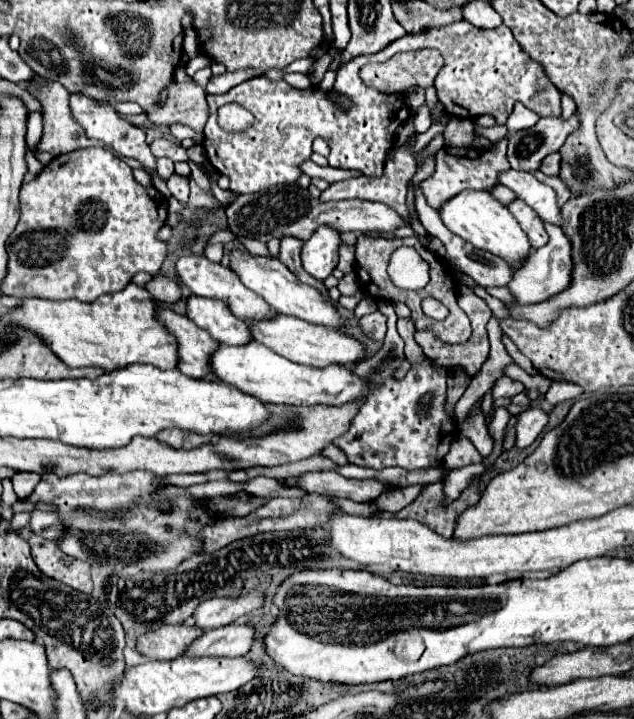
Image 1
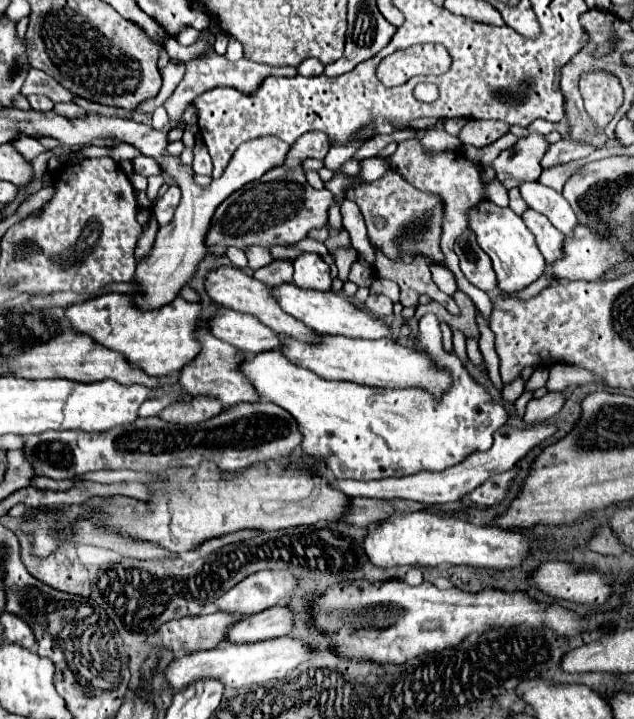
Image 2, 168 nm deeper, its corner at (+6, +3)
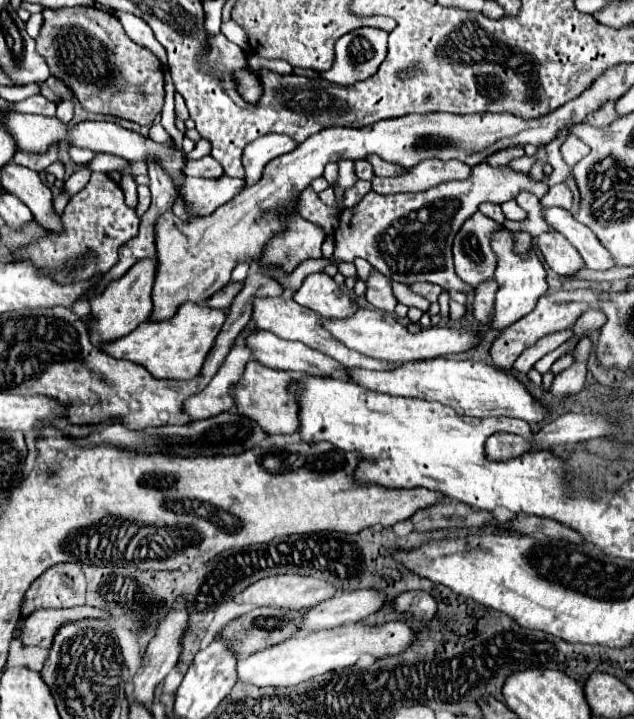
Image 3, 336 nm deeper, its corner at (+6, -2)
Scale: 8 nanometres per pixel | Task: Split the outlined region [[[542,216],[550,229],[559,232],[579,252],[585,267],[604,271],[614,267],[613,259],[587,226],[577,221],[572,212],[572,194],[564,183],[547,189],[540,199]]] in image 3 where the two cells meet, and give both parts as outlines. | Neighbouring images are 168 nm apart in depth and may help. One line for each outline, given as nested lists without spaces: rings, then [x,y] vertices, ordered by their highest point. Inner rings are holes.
[[[558,183],[547,189],[545,195],[540,199],[540,203],[542,207],[560,206],[560,208],[572,211],[572,194],[564,183]]]
[[[560,206],[542,207],[542,216],[550,229],[559,232],[579,252],[585,267],[604,271],[614,267],[613,259],[587,226],[577,221],[574,213]]]

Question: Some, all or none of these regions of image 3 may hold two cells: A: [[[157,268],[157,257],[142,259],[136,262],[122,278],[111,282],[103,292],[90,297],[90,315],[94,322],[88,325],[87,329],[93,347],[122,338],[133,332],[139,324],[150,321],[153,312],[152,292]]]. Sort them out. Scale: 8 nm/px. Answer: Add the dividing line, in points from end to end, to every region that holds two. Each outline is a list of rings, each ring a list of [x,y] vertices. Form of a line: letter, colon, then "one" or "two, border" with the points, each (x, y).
A: one

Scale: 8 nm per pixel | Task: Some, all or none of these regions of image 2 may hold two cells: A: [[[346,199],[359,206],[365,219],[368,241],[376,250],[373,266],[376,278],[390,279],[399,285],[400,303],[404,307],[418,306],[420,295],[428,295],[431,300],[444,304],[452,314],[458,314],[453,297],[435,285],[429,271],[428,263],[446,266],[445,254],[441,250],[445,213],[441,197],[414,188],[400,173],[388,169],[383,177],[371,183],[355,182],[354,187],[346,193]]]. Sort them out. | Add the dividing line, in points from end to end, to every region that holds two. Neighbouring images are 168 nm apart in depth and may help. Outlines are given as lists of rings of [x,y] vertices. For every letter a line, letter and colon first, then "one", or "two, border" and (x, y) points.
A: two, border (376, 251), (390, 259), (407, 262), (420, 256), (428, 262)

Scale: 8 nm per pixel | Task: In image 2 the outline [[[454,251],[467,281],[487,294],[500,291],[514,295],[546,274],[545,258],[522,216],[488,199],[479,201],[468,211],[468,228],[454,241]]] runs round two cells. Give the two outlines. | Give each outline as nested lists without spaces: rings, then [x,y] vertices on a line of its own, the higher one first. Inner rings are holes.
[[[488,199],[481,200],[468,211],[468,228],[476,235],[479,247],[489,255],[496,274],[497,291],[502,294],[514,295],[546,274],[545,258],[533,233],[525,226],[522,216],[511,208],[498,207]]]
[[[465,229],[454,241],[454,251],[459,260],[459,267],[467,281],[486,291],[497,291],[497,279],[489,255],[479,247],[476,235],[471,229]]]

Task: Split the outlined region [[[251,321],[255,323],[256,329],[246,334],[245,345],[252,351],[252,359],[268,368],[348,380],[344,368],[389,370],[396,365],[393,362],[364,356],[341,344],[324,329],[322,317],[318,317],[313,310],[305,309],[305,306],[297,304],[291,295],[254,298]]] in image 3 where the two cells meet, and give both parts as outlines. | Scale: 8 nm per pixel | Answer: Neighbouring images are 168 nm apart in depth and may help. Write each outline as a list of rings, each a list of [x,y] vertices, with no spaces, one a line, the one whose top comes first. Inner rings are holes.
[[[291,295],[282,297],[256,297],[252,300],[252,315],[251,321],[255,323],[255,327],[260,330],[272,332],[278,338],[283,338],[289,341],[299,341],[306,344],[312,350],[317,350],[326,355],[326,357],[333,358],[339,362],[344,368],[357,368],[368,370],[389,370],[393,369],[396,363],[379,360],[378,358],[370,358],[364,356],[360,352],[351,350],[339,342],[333,335],[330,334],[322,326],[322,317],[318,317],[313,310],[305,309],[293,300]]]
[[[256,328],[246,334],[244,342],[246,347],[252,351],[252,359],[261,362],[261,364],[268,368],[276,368],[296,374],[306,373],[337,380],[348,380],[344,366],[339,364],[339,362],[333,360],[333,358],[326,357],[322,352],[310,349],[309,346],[299,341],[289,341],[278,338],[278,336],[275,336],[272,332]]]

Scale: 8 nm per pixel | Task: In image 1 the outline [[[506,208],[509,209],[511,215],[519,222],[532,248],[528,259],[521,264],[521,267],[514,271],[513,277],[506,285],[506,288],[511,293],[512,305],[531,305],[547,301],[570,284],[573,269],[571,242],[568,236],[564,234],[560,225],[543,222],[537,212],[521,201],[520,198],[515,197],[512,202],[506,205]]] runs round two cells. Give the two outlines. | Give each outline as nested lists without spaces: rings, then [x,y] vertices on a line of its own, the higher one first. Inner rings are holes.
[[[517,197],[506,205],[506,208],[509,209],[511,215],[519,222],[532,249],[547,245],[548,234],[547,231],[545,231],[544,223],[533,208],[530,208],[528,204],[525,204]]]
[[[550,222],[543,223],[548,234],[547,245],[532,249],[528,259],[514,271],[513,277],[506,285],[511,293],[513,306],[538,304],[547,301],[570,284],[573,269],[571,242],[560,225],[551,224]]]

